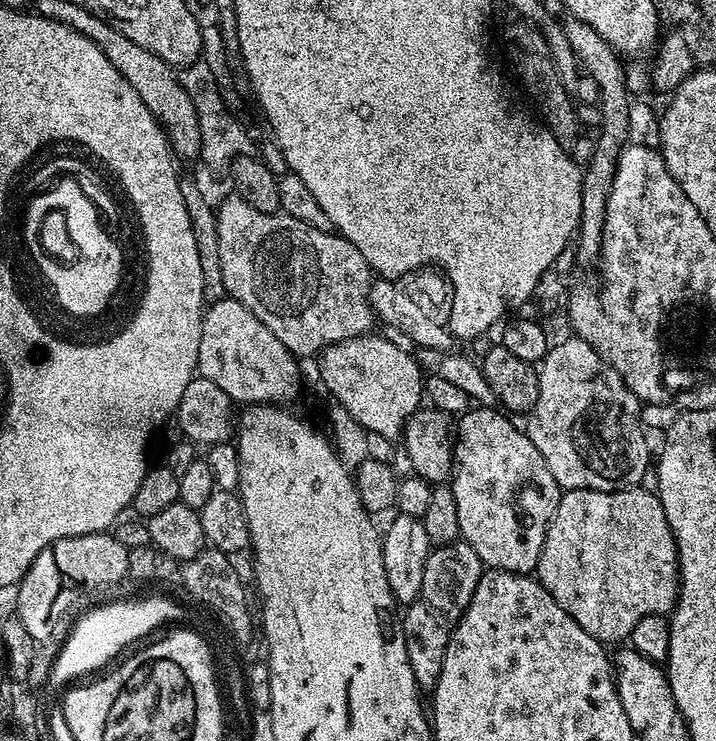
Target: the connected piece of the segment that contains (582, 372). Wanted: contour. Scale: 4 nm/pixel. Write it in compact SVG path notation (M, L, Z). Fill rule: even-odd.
M575 334L569 335L569 337L569 340L564 340L561 344L553 343L549 347L548 353L544 355L542 363L539 365L540 381L538 382L538 402L526 416L526 420L528 420L528 424L526 423L526 431L530 442L534 442L534 446L538 446L538 454L542 454L546 466L550 466L550 474L554 474L554 482L558 482L561 490L602 490L603 492L617 492L623 488L635 488L643 481L640 479L647 472L649 475L650 472L648 440L644 437L644 424L640 421L642 401L626 386L626 382L622 382L622 378L618 373L600 357L598 350L594 350L594 346L590 346L590 342L580 339Z

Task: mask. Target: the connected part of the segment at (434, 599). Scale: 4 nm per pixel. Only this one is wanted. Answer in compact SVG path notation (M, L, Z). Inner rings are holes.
M456 539L429 551L426 570L422 570L420 596L407 605L402 616L410 670L414 670L414 678L421 689L431 690L436 687L452 631L458 626L466 606L470 606L470 598L474 598L474 590L478 582L484 579L485 571L478 554L474 554L472 547L464 540Z

